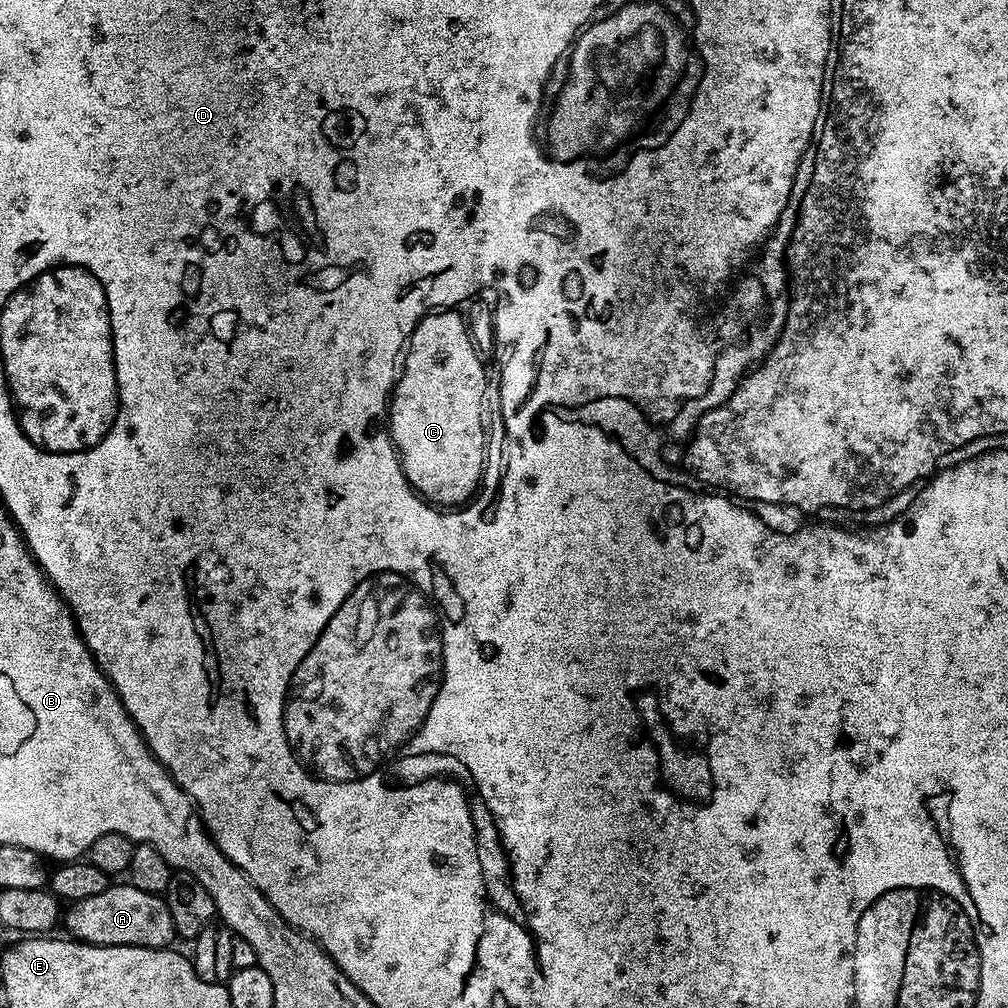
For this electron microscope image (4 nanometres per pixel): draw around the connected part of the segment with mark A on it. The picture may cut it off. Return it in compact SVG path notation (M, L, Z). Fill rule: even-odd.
M130 882L113 883L102 894L94 894L94 898L77 900L67 909L63 917L63 927L68 927L67 935L86 944L125 944L135 948L168 948L171 940L177 939L176 927L170 918L167 899L161 898L155 892L143 892Z

